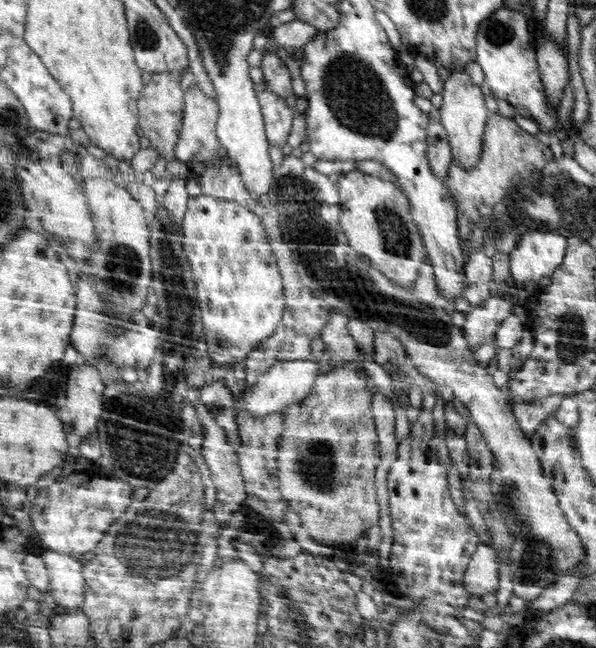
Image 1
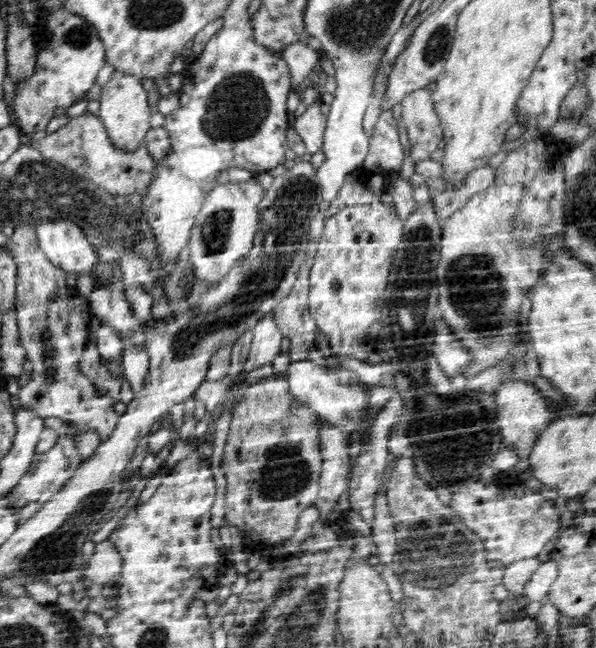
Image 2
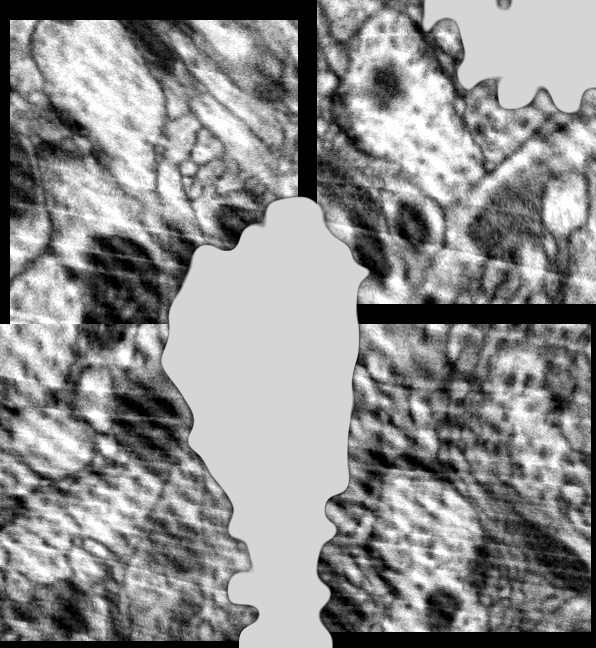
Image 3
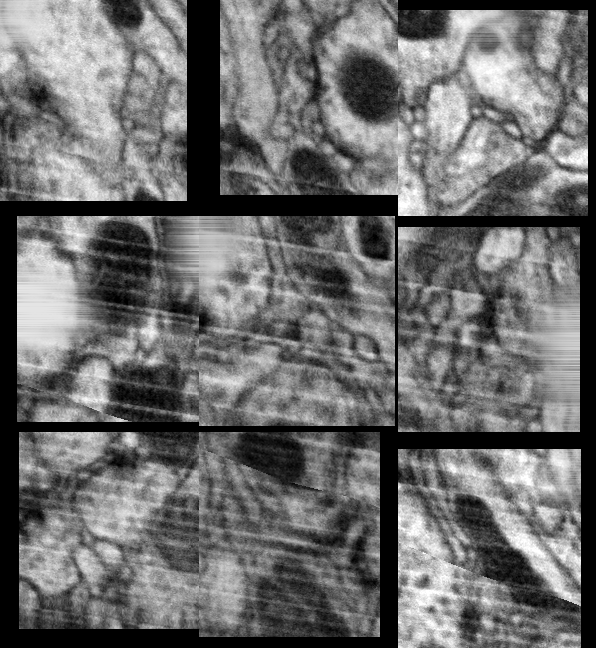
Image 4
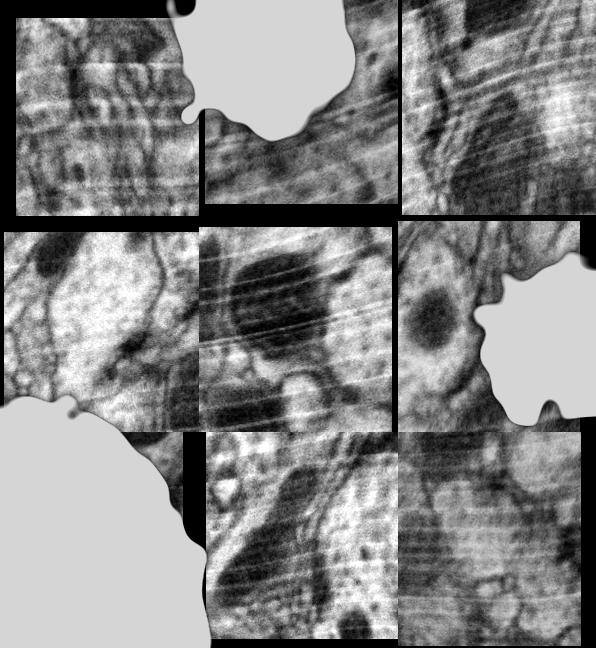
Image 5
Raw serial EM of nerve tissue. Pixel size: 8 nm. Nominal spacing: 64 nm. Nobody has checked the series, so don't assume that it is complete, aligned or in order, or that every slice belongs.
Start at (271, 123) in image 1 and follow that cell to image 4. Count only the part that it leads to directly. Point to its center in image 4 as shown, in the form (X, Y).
(296, 91)

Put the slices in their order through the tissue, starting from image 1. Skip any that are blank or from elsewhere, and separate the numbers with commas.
1, 2, 4, 5, 3

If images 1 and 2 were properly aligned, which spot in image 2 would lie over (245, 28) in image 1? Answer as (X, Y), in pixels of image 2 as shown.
(338, 52)

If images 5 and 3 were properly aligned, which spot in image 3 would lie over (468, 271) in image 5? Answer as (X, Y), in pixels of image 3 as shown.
(344, 50)

